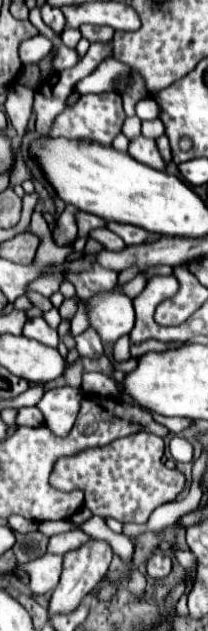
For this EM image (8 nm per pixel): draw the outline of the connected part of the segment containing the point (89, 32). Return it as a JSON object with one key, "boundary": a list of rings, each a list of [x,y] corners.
{"boundary":[[[84,23],[84,25],[80,25],[80,33],[90,43],[94,43],[94,41],[112,41],[114,29],[112,27],[104,27],[104,25],[88,25],[88,23]]]}

